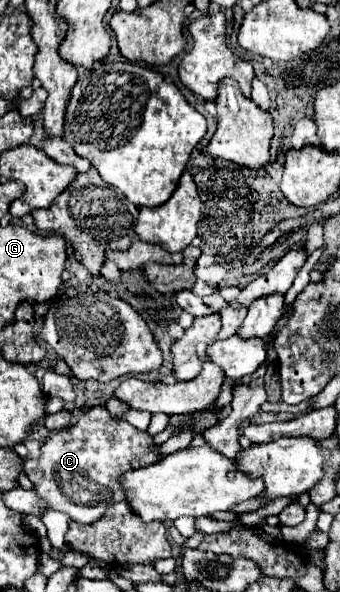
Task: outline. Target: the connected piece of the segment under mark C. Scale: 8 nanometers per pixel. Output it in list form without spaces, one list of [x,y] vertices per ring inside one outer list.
[[[92,406],[76,426],[46,438],[40,446],[40,458],[26,460],[24,468],[34,484],[34,492],[46,500],[48,508],[64,512],[76,522],[90,524],[98,520],[110,504],[124,500],[124,492],[116,480],[120,474],[158,460],[160,454],[148,432],[136,430],[128,422],[114,422],[104,406]]]

